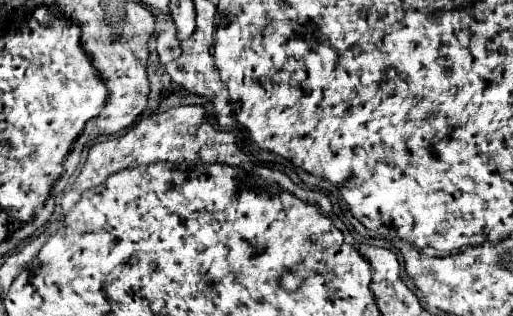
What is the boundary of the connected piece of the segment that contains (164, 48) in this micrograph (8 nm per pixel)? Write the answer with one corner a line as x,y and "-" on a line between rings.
175,29
173,31
161,31
157,37
157,53
159,53
159,63
165,65
173,59
179,57
179,47
175,39

